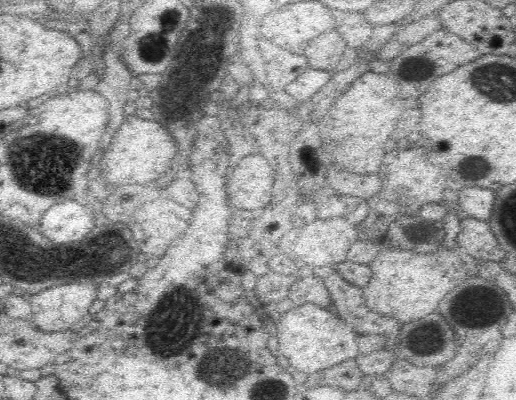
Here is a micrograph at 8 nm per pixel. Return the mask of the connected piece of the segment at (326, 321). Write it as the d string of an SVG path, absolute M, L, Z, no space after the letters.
M301 305L281 314L276 319L275 339L279 339L279 351L295 369L305 371L307 375L333 367L337 363L345 363L347 359L357 357L355 333L333 313L317 307L317 305Z

